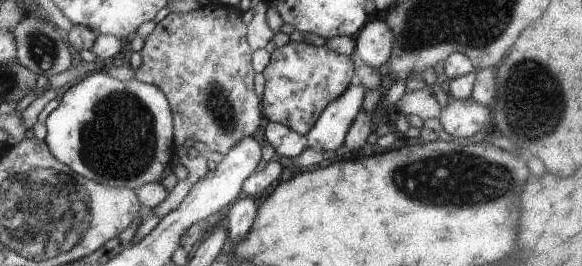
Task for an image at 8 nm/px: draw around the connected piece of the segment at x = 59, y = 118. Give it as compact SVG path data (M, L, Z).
M98 70L97 72L90 72L82 76L82 79L78 81L74 80L70 82L60 91L60 94L61 100L59 104L46 119L46 125L49 131L46 141L49 145L49 149L53 151L53 155L55 155L61 163L65 164L65 167L69 167L71 171L87 180L92 180L95 183L110 188L135 190L144 186L146 183L151 183L151 181L157 181L157 179L159 179L161 171L163 171L163 169L167 167L167 163L169 163L169 147L171 147L171 105L167 105L168 97L163 95L163 91L161 91L156 84L141 83L140 80L135 78L121 81L113 79L112 76Z

